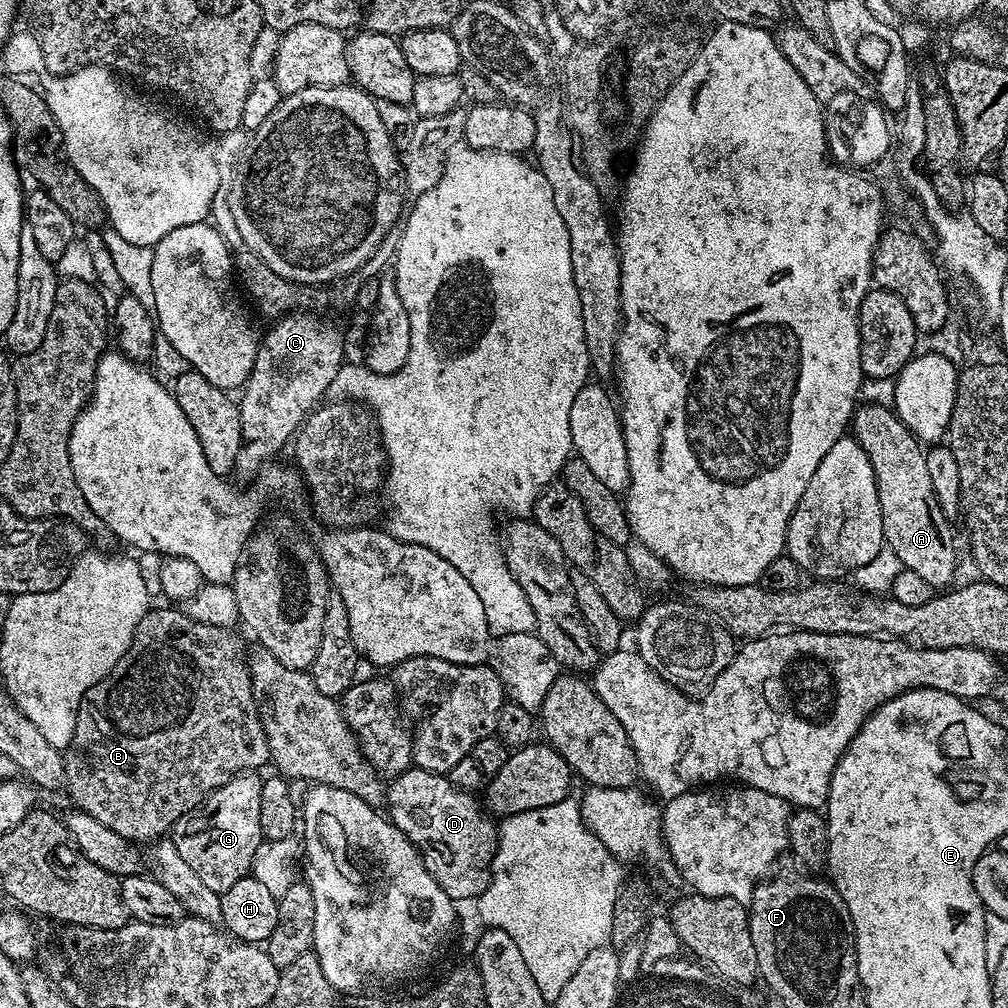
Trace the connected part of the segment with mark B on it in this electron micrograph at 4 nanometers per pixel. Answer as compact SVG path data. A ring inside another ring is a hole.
M153 607L144 615L142 622L138 622L134 638L124 657L118 662L118 666L114 666L114 670L110 670L106 678L90 686L90 690L86 690L80 709L76 711L74 738L67 748L63 749L66 770L64 782L66 792L72 795L72 800L76 803L73 805L79 811L90 814L90 818L98 818L102 826L110 826L114 834L122 834L122 838L133 842L141 842L140 840L155 842L167 837L179 820L195 813L213 792L217 792L226 782L230 782L230 778L255 773L260 770L256 768L262 767L264 763L267 765L270 760L266 734L260 721L260 710L256 696L252 692L252 676L248 673L247 663L243 659L239 660L239 656L243 657L245 652L239 638L234 634L235 631L232 628L219 628L198 622L179 607L166 607L170 608Z

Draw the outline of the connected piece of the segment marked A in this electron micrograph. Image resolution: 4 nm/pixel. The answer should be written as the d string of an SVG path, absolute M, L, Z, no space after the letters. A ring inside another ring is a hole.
M861 403L855 409L850 428L862 450L866 450L874 470L878 502L882 506L885 545L898 554L903 567L926 578L933 590L947 589L956 576L956 540L952 537L954 524L946 518L930 482L921 441L886 405Z

